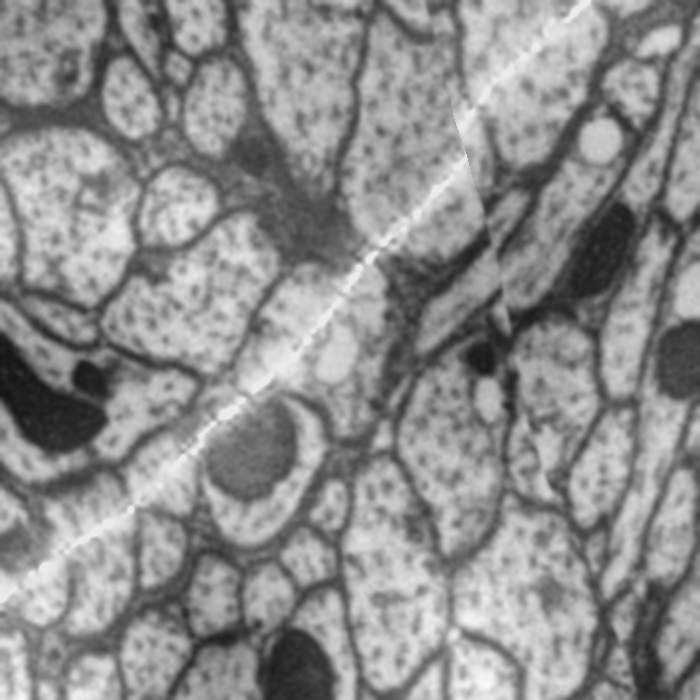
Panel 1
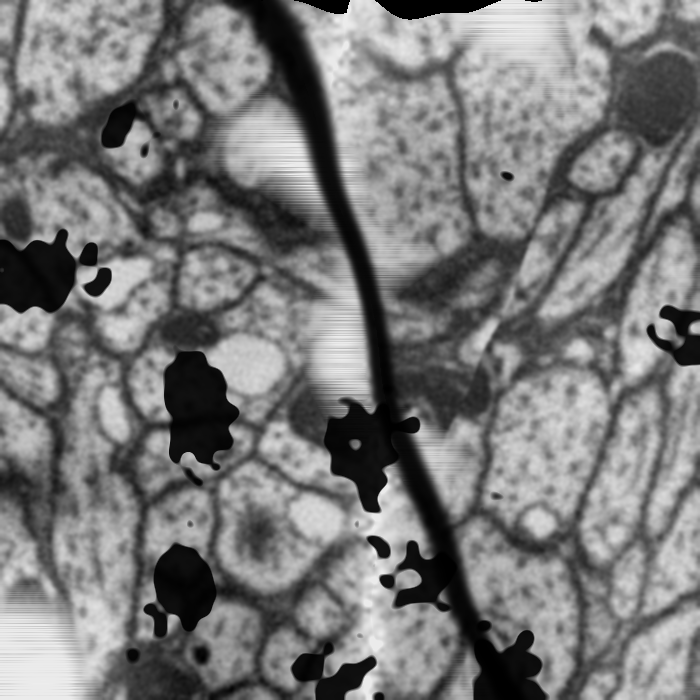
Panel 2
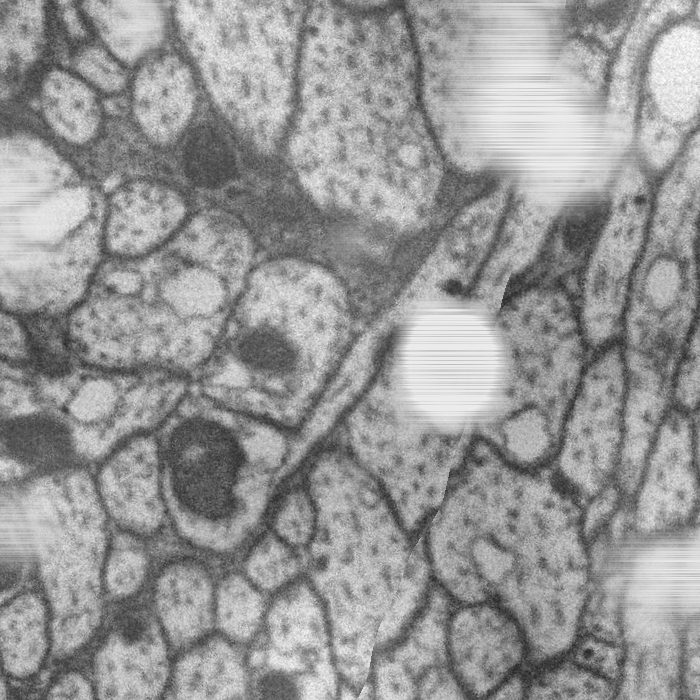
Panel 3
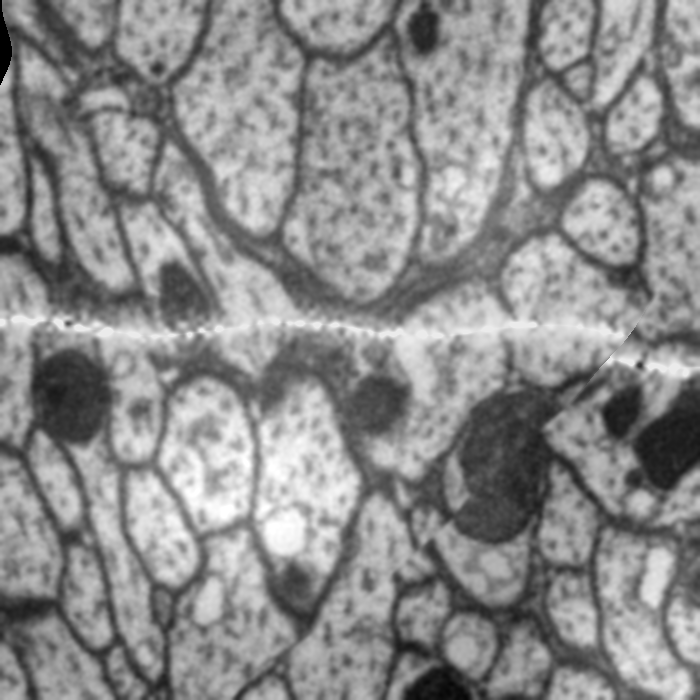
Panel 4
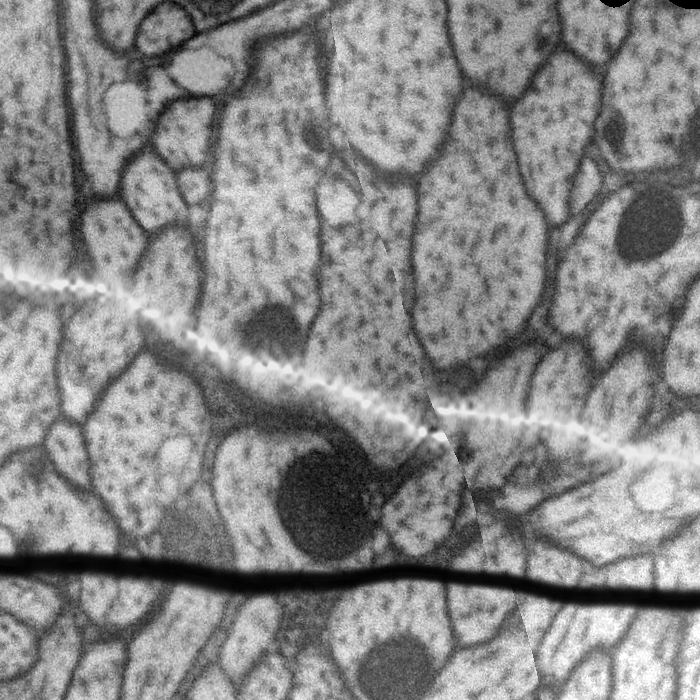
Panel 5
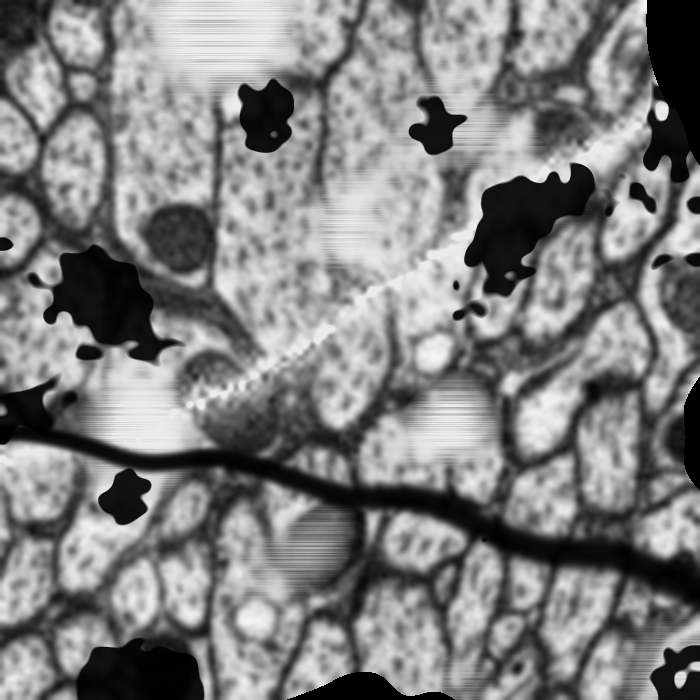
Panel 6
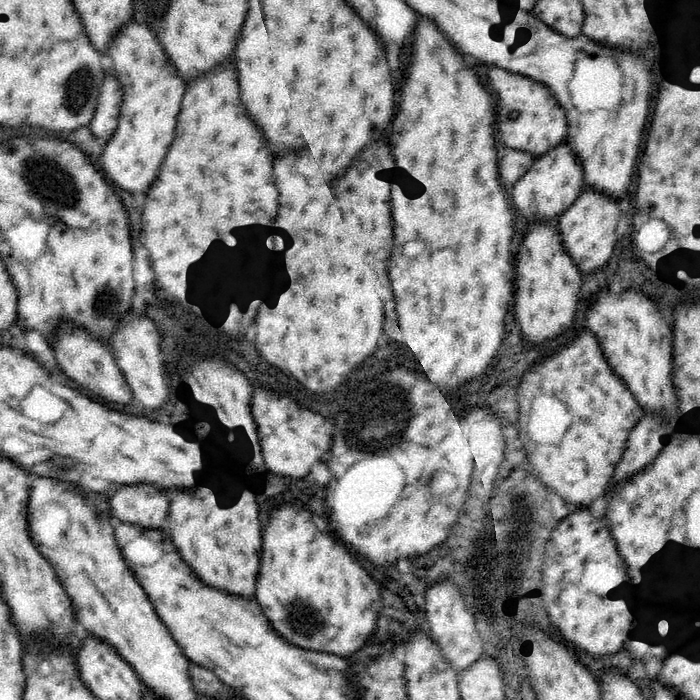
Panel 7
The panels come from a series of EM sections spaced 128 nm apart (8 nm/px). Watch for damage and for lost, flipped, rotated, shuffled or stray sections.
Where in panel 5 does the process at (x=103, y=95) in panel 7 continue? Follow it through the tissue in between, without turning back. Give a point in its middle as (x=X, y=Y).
(x=587, y=183)

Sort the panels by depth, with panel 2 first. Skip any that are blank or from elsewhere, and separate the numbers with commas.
2, 3, 1, 4, 6, 5, 7

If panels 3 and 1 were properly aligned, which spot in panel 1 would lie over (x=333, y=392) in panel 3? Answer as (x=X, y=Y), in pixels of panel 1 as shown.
(x=377, y=370)

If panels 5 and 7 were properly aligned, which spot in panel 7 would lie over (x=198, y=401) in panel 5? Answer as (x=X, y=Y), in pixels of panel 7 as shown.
(x=523, y=360)

